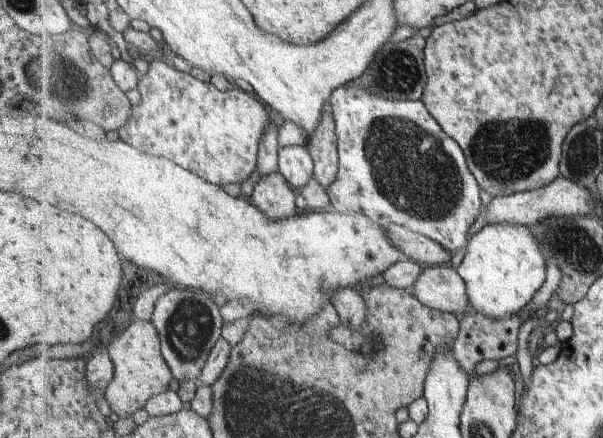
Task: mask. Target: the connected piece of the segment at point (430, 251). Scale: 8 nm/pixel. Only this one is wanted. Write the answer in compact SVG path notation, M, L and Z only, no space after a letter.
M395 223L381 226L404 256L417 261L422 266L449 264L453 256L436 240L423 233L415 233L414 230Z

